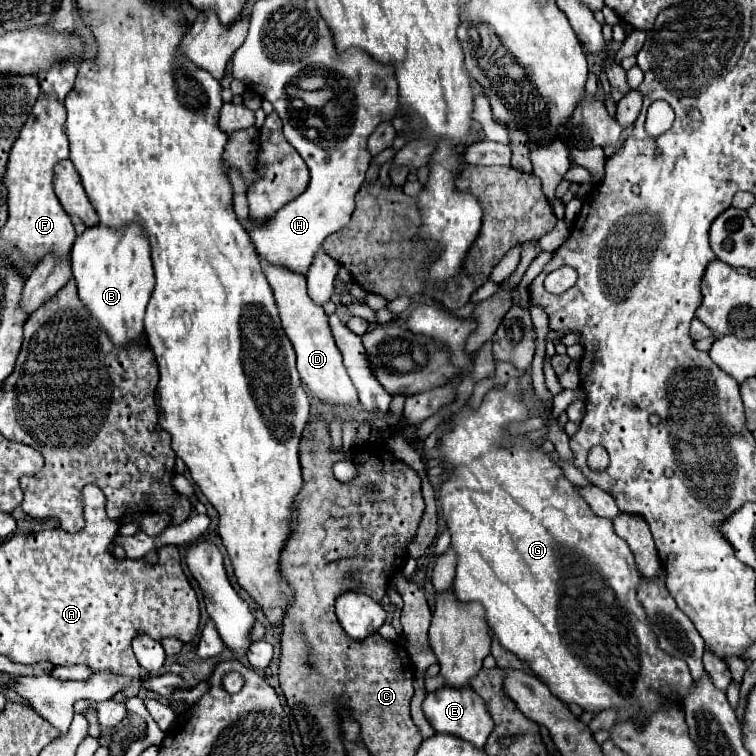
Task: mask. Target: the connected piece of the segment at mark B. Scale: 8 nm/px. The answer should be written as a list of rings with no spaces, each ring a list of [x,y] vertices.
[[[93,225],[87,227],[83,235],[79,235],[71,247],[71,263],[73,263],[73,277],[79,287],[79,297],[85,301],[87,309],[93,311],[93,317],[101,321],[101,327],[109,333],[115,345],[127,345],[129,341],[137,339],[143,333],[143,315],[149,303],[155,277],[151,265],[151,247],[147,235],[141,231],[141,225],[123,225],[121,229],[111,229],[107,225]]]

